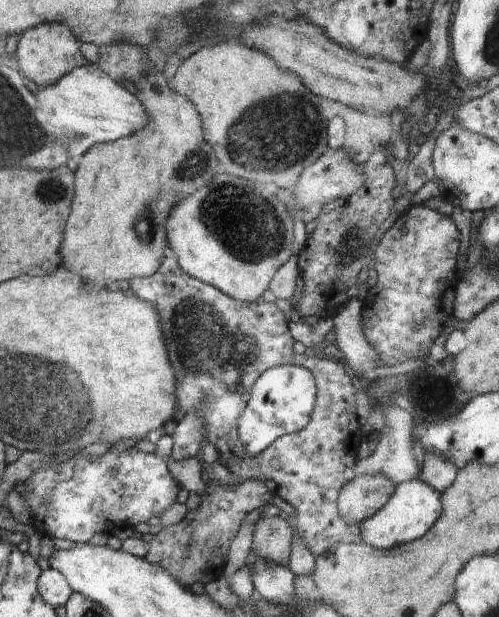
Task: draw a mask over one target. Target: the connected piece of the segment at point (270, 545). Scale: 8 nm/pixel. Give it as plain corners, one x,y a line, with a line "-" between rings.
261,516
255,524
252,548
257,558
287,567
294,538
295,530
285,519

